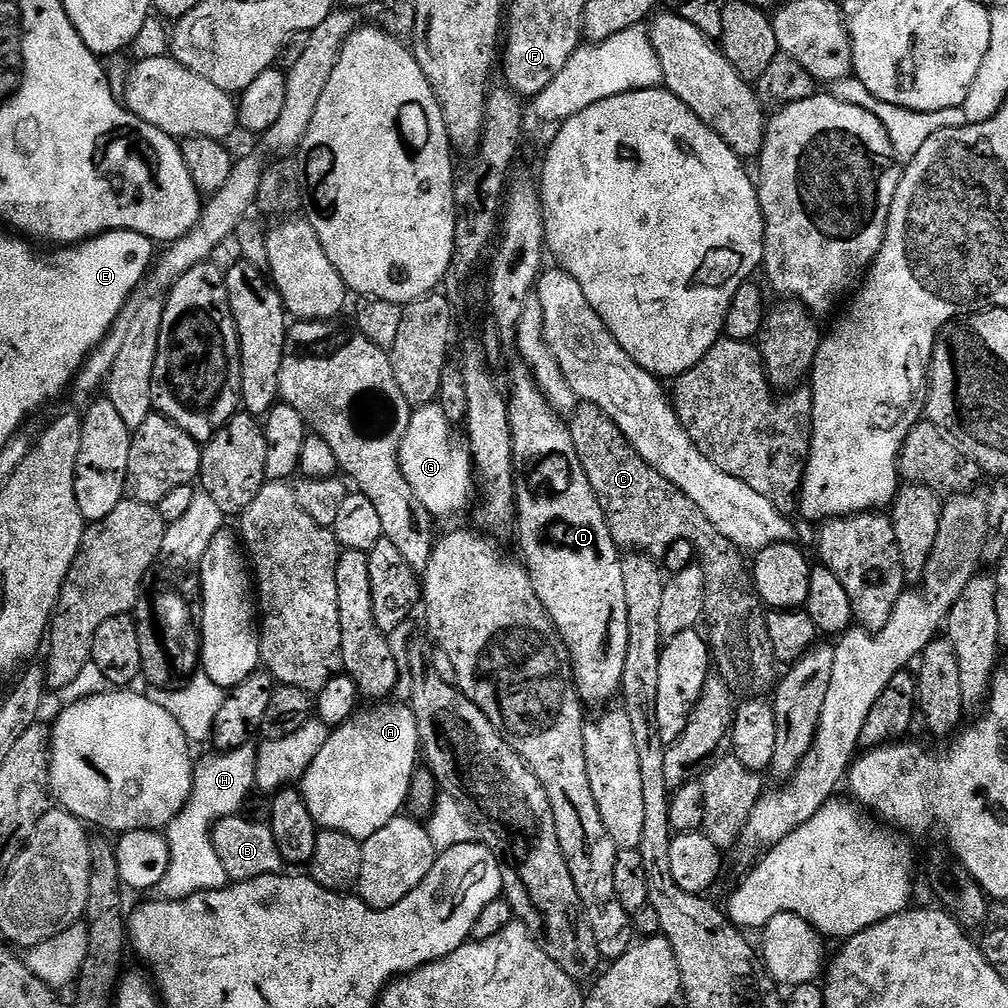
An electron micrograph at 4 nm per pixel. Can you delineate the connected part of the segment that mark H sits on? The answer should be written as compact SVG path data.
M251 743L233 752L216 752L205 760L197 759L192 769L192 793L186 806L170 821L166 839L170 850L170 866L158 889L161 900L184 900L199 892L227 888L230 881L222 858L214 850L212 829L220 820L237 815L244 799L256 788L256 753Z

